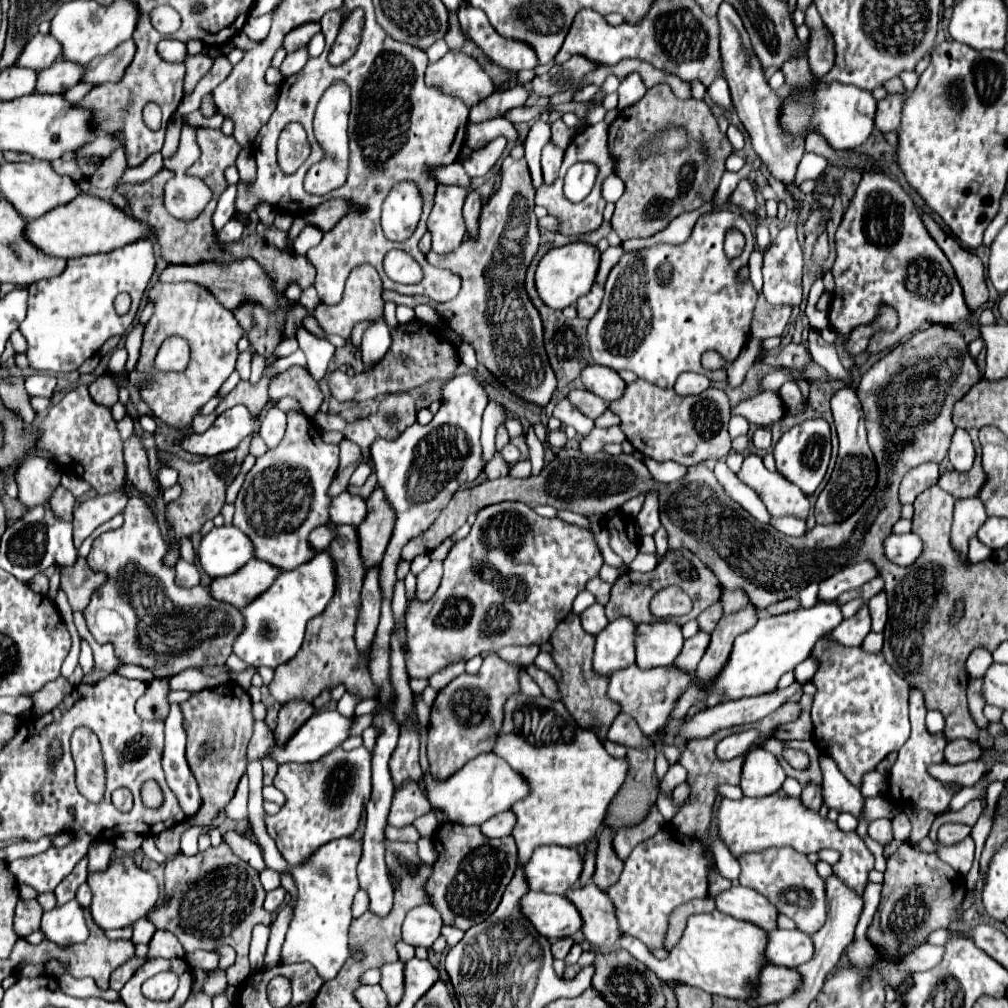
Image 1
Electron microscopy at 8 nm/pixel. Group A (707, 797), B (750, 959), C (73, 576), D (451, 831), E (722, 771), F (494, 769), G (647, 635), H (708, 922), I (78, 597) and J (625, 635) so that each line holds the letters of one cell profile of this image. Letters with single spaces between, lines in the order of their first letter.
A E
B H
C I
D
F
G
J

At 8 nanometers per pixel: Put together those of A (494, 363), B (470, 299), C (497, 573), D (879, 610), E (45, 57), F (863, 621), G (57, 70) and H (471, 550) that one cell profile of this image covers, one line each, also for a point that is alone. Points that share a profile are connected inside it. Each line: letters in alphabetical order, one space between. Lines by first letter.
A B
C H
D
E
F
G

